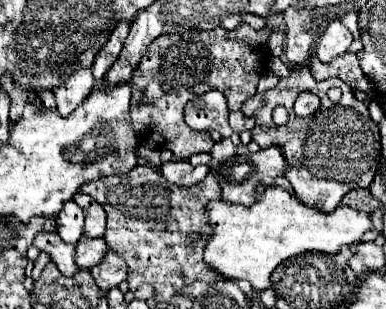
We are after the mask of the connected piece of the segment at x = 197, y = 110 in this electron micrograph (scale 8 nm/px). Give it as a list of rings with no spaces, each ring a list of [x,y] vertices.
[[[210,90],[190,100],[184,108],[184,118],[192,128],[214,128],[224,138],[238,138],[238,134],[228,126],[228,104],[218,90]]]

